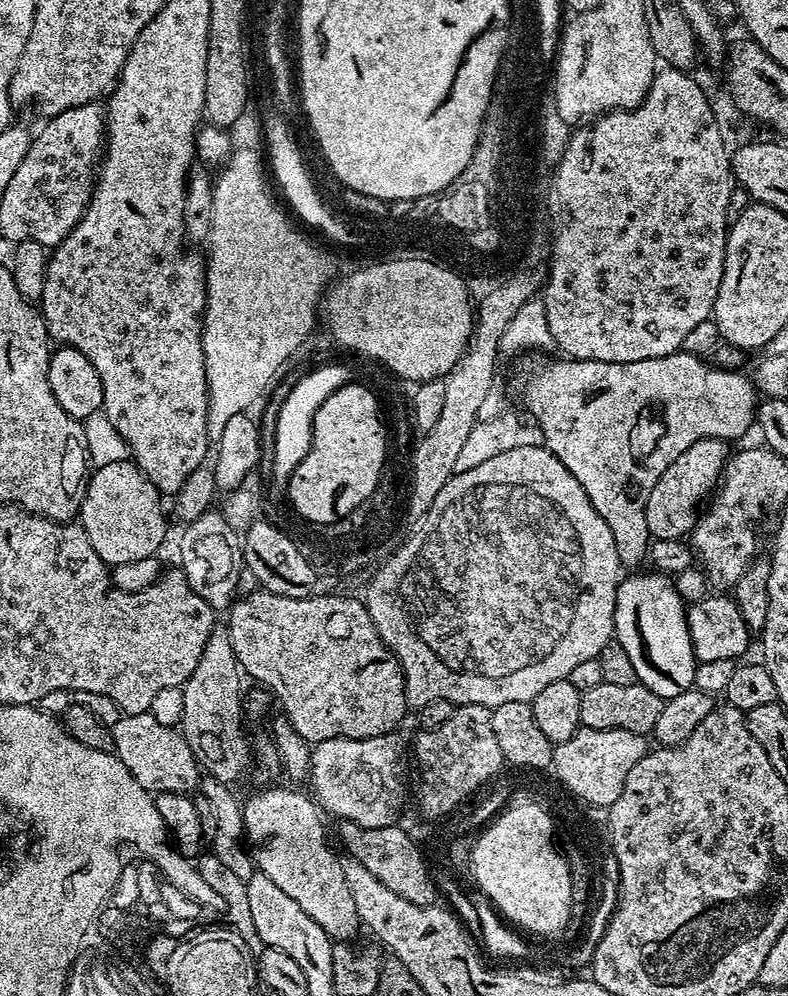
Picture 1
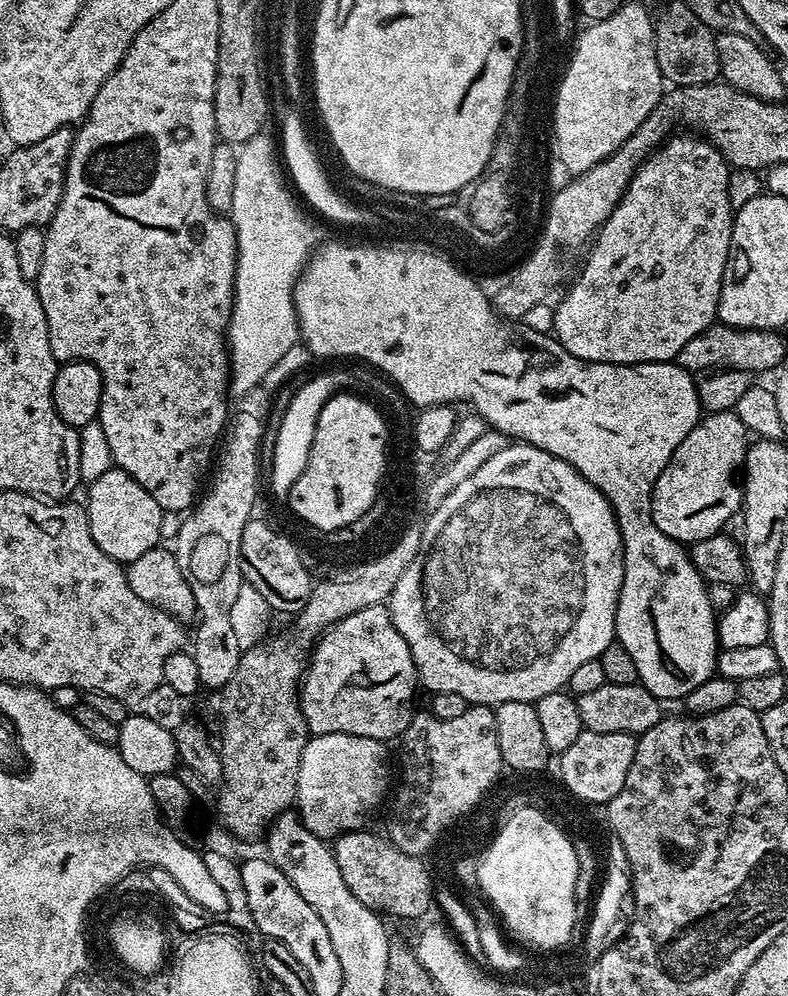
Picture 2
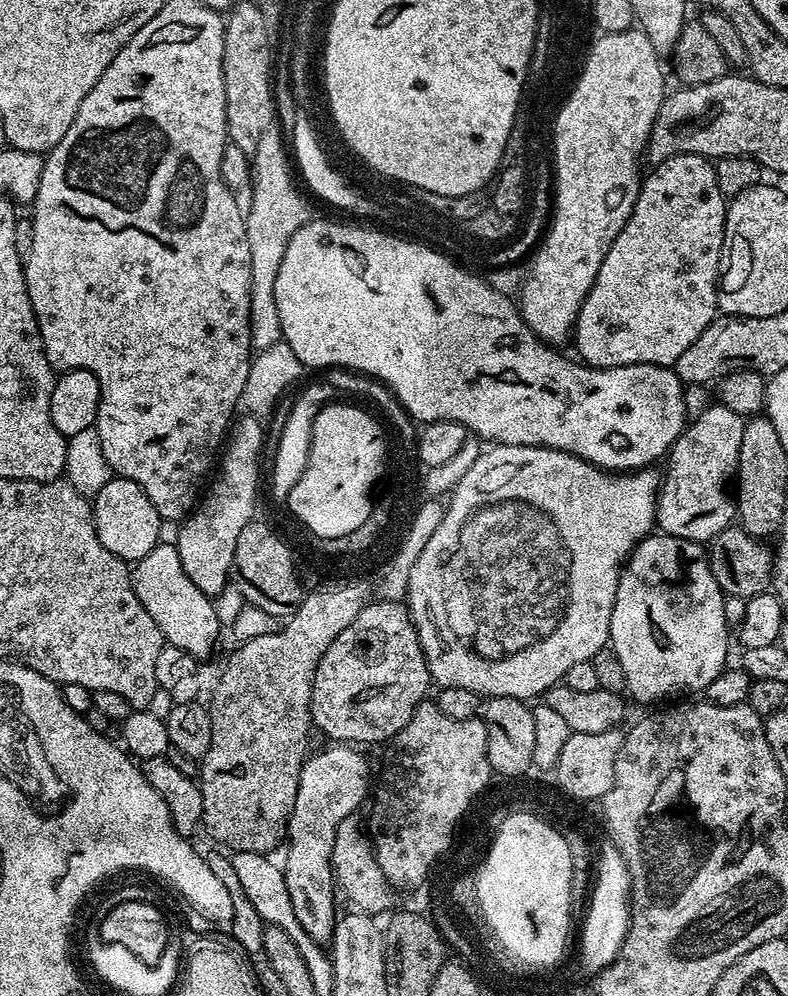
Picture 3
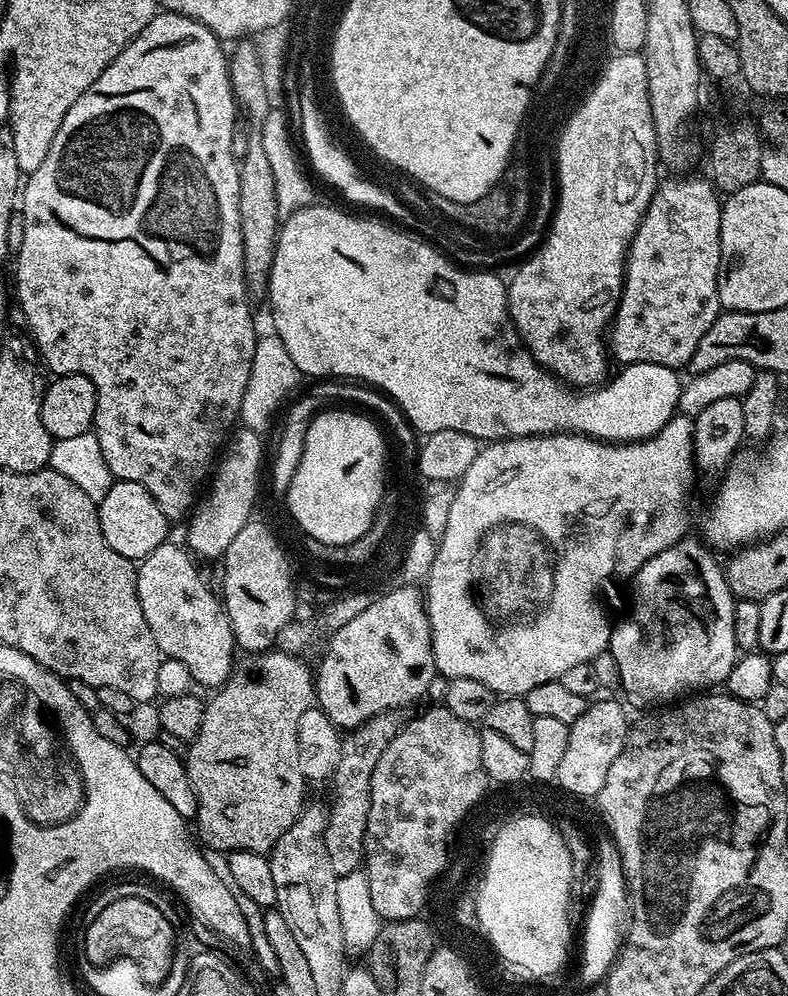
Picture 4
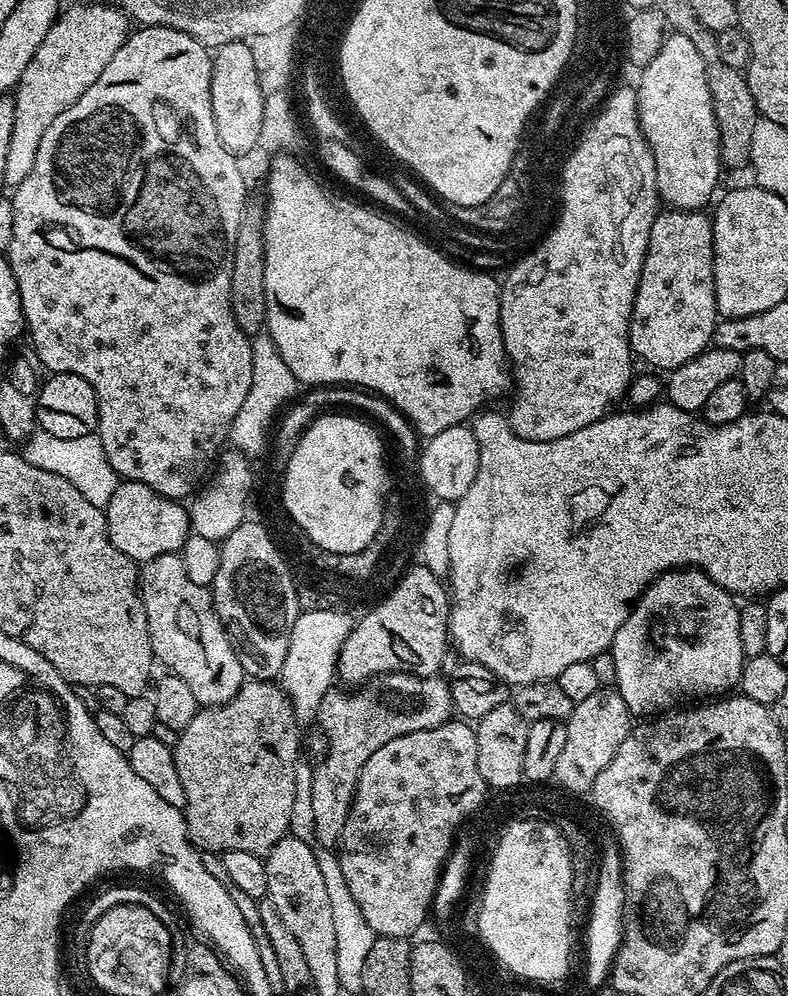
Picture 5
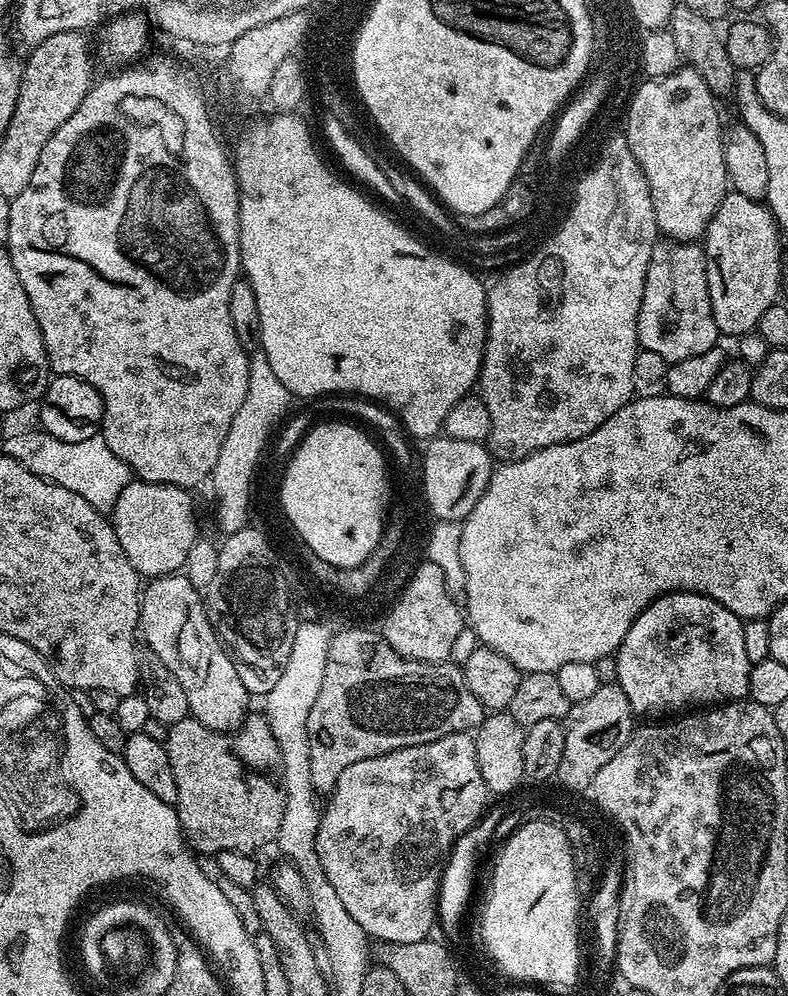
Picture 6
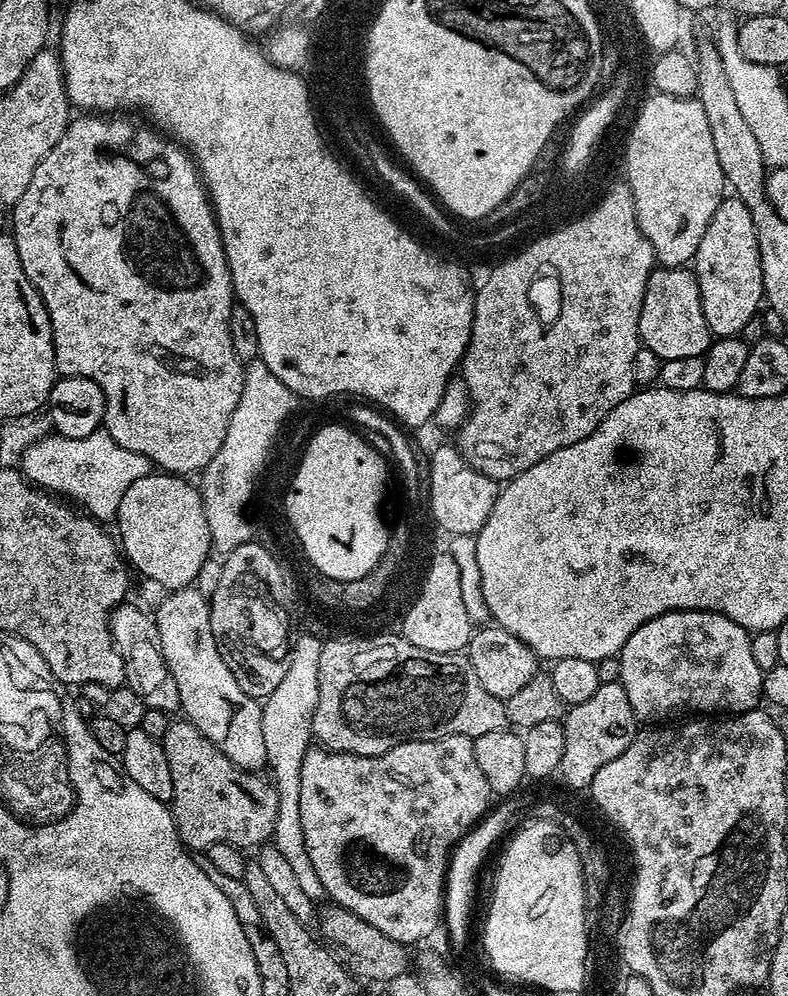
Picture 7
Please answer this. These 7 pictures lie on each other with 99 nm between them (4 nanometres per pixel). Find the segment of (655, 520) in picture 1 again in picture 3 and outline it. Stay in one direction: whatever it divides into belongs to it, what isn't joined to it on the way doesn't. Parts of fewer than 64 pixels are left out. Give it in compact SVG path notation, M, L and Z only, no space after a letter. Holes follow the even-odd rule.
M716 402L698 415L698 418L691 420L672 443L666 457L668 469L662 472L662 483L656 497L656 524L663 535L677 536L683 540L711 542L723 528L733 523L734 496L730 489L734 484L738 449L742 447L742 430L745 423L745 417L734 414L734 410Z

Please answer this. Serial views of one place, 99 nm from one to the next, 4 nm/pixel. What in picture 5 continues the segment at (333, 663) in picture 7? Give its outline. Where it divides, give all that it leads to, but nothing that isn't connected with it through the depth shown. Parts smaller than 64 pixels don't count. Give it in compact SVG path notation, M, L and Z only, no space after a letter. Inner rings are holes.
M382 672L371 680L364 681L355 690L348 692L336 692L329 690L322 698L320 707L316 710L315 719L320 720L320 728L328 739L328 749L324 757L312 770L314 782L312 806L314 809L314 837L315 843L322 848L335 849L340 842L340 835L344 829L346 818L352 809L352 795L356 792L356 783L360 777L362 766L374 750L386 746L394 738L402 738L406 734L414 734L418 730L430 730L442 726L448 720L453 719L454 705L452 691L448 689L448 680L439 675L413 676L411 672Z

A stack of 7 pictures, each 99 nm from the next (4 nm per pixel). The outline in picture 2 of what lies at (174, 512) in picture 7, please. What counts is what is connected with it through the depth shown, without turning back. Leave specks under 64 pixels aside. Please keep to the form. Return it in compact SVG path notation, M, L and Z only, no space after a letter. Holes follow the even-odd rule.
M112 467L102 474L102 478L91 481L87 485L88 500L86 511L90 522L90 534L94 534L94 542L110 558L121 562L130 562L134 558L142 558L146 550L157 547L161 543L160 531L164 528L166 513L160 509L158 502L130 478L120 468Z

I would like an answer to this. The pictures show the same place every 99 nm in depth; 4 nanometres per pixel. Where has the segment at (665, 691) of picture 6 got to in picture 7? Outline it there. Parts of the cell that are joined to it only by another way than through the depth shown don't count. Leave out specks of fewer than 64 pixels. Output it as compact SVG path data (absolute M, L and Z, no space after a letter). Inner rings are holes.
M686 610L685 612L667 612L658 618L650 618L634 634L630 634L627 642L619 650L620 665L622 674L620 675L620 685L626 690L626 698L630 698L630 706L634 714L644 722L664 722L667 716L676 716L679 712L684 712L689 708L692 714L735 714L737 712L748 712L751 708L757 707L761 703L764 690L764 672L754 662L754 653L750 650L752 636L738 622L726 618L721 612L703 612L702 610Z

